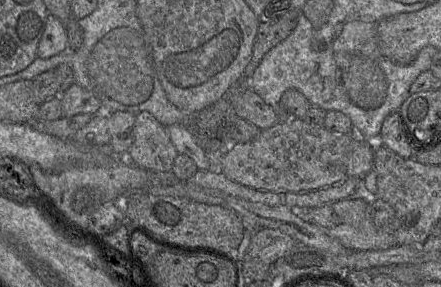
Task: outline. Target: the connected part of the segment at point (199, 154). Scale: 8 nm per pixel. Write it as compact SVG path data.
M172 124L166 127L178 154L185 154L195 162L199 170L209 170L210 161L206 151L199 145L190 126Z

